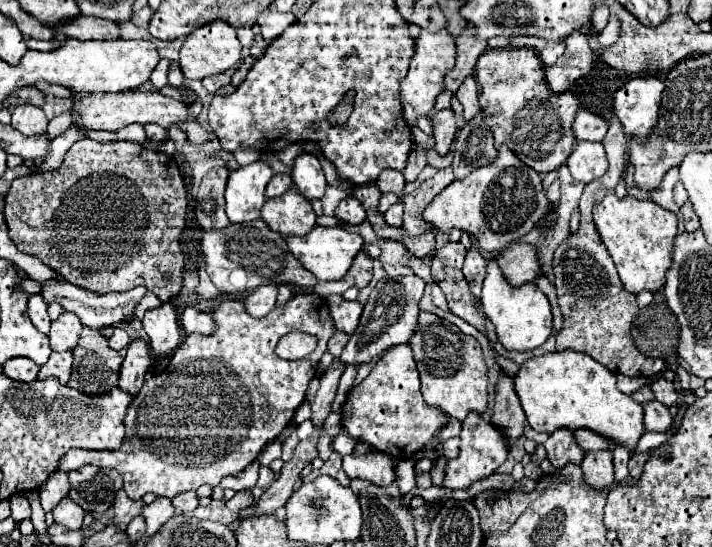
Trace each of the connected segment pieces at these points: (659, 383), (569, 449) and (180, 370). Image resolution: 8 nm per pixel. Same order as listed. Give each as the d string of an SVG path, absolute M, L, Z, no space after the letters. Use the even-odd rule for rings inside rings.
M658 378L652 382L652 392L656 394L656 400L662 402L664 406L672 406L678 402L678 392L674 382L666 380L666 378Z
M560 428L556 430L546 442L546 452L548 458L552 462L552 466L556 470L568 466L568 464L580 464L584 458L584 450L580 450L580 446L576 446L574 442L574 432L568 428Z
M296 294L286 304L274 306L268 316L256 320L244 312L240 300L222 302L216 312L216 334L200 336L190 334L174 352L166 372L144 382L140 394L128 406L124 426L126 426L126 444L130 454L110 454L96 450L70 450L60 460L60 470L70 472L78 470L84 464L106 466L118 470L124 480L124 492L132 500L140 500L144 494L152 492L156 496L174 498L180 492L198 490L202 484L218 486L220 478L242 472L252 464L266 444L274 442L282 430L292 422L298 406L304 402L308 382L316 374L316 366L326 352L326 344L336 332L328 304L318 294ZM300 330L318 338L316 350L302 360L282 360L274 354L278 340L292 332Z

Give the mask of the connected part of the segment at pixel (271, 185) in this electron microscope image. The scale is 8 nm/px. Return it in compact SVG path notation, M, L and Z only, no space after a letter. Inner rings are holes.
M276 174L266 186L266 198L276 198L284 194L288 188L292 188L292 178L288 174Z

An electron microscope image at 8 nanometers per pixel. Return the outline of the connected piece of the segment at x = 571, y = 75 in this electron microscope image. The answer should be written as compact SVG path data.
M582 32L570 34L564 54L558 62L546 68L546 80L552 92L566 92L578 78L586 76L592 70L592 50L588 38Z

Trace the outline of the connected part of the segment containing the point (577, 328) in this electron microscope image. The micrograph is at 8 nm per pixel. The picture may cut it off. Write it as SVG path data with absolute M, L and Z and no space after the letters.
M612 118L610 130L602 144L606 148L610 168L602 178L596 178L596 182L584 186L584 194L580 200L580 228L576 236L568 236L566 240L562 240L554 252L554 286L558 292L560 310L564 314L564 326L556 336L556 352L578 350L592 356L612 372L650 378L662 370L664 362L652 362L652 358L644 358L644 354L636 350L632 334L628 334L628 330L632 330L632 322L636 320L636 296L624 290L614 262L592 222L592 206L596 206L596 202L600 202L604 194L616 188L626 168L624 154L628 138L624 136L622 126L616 118Z

